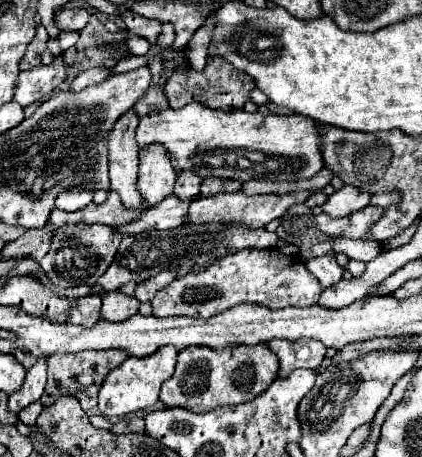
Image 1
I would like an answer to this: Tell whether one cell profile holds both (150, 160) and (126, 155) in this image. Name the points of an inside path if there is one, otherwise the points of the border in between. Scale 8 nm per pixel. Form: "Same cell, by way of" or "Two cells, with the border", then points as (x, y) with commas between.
Two cells, with the border (139, 150), (140, 165), (137, 186), (138, 194), (141, 196), (142, 202), (144, 203), (144, 208)

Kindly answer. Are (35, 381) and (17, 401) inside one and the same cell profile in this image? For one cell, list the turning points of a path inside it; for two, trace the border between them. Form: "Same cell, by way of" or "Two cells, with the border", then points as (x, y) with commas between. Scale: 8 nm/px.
Same cell, by way of (26, 386), (19, 396)

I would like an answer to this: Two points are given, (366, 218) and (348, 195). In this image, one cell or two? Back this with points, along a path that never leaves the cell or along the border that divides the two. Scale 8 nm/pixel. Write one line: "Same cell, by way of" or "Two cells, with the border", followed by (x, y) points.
Two cells, with the border (323, 212), (331, 217), (344, 217), (345, 215), (356, 213), (370, 204)

